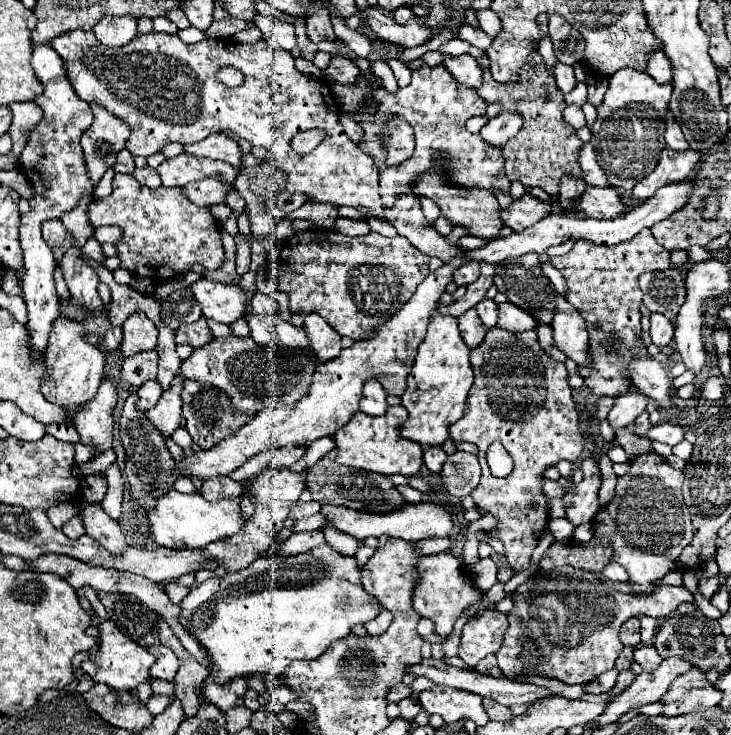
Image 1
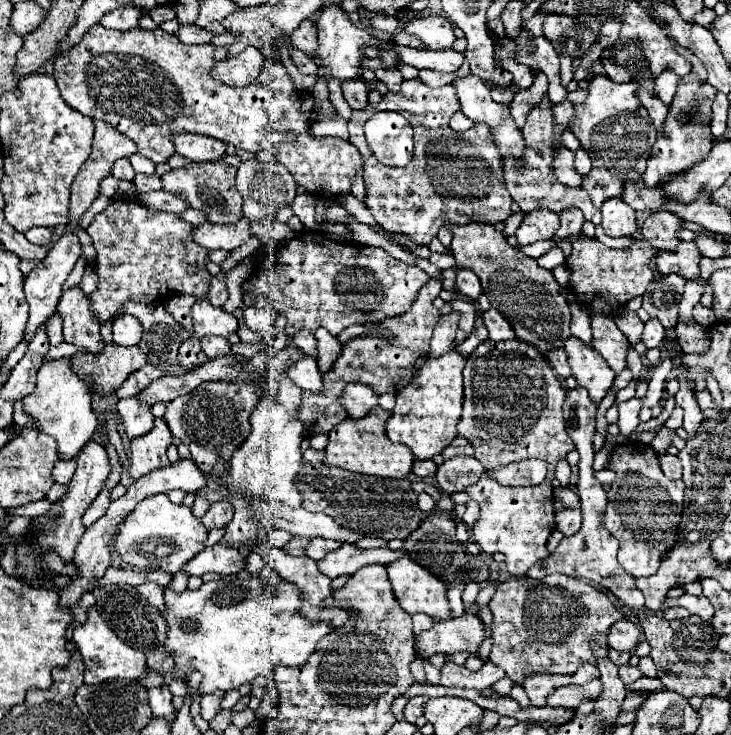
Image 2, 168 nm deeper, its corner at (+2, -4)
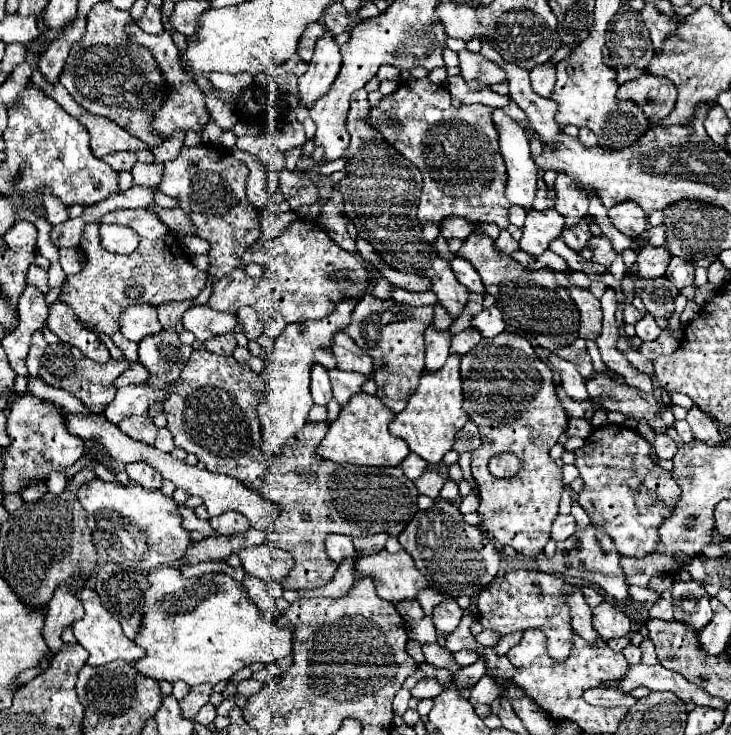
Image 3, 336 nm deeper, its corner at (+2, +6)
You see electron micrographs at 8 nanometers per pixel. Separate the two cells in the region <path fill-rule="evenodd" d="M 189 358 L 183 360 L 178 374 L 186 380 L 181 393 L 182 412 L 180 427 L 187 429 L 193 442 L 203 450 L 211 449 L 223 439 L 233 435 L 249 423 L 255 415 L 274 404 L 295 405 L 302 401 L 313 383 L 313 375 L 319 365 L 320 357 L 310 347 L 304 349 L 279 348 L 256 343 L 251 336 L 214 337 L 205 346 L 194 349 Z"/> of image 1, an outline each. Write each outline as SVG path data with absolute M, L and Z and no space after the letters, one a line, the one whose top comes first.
M251 336L214 337L205 346L194 349L189 358L183 360L178 374L186 380L212 385L228 397L232 415L247 415L252 418L274 404L295 405L302 401L313 383L313 375L320 357L310 347L304 349L279 348L256 343Z
M185 380L181 393L182 412L180 427L187 429L193 442L203 450L211 449L223 439L233 435L238 429L251 421L252 417L245 414L233 416L228 397L222 391L204 382Z

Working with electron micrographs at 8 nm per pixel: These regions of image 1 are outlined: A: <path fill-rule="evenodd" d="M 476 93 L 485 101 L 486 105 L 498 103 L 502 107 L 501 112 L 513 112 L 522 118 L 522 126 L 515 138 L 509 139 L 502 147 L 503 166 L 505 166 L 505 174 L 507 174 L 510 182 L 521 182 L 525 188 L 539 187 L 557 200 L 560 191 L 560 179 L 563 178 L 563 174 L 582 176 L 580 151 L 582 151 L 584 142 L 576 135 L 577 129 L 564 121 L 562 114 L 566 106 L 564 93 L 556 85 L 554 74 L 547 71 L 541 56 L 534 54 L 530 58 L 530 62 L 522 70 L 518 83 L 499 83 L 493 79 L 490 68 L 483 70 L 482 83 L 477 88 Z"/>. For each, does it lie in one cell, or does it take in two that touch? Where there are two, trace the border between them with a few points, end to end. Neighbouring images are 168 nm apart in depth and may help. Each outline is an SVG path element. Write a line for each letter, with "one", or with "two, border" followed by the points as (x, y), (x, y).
A: one

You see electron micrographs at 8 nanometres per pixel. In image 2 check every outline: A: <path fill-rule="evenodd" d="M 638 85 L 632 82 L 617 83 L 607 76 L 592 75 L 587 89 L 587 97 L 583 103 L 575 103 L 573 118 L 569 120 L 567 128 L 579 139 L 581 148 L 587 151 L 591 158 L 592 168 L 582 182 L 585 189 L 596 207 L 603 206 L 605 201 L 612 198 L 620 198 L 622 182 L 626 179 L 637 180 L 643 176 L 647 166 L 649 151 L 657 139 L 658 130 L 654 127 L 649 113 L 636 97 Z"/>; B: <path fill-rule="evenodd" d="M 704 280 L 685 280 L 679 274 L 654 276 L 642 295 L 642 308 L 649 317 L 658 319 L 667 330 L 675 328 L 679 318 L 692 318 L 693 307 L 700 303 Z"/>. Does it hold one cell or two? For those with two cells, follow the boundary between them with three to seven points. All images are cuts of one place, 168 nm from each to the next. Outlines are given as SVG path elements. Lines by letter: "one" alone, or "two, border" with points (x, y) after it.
A: one
B: two, border (687, 280), (678, 302), (679, 317)

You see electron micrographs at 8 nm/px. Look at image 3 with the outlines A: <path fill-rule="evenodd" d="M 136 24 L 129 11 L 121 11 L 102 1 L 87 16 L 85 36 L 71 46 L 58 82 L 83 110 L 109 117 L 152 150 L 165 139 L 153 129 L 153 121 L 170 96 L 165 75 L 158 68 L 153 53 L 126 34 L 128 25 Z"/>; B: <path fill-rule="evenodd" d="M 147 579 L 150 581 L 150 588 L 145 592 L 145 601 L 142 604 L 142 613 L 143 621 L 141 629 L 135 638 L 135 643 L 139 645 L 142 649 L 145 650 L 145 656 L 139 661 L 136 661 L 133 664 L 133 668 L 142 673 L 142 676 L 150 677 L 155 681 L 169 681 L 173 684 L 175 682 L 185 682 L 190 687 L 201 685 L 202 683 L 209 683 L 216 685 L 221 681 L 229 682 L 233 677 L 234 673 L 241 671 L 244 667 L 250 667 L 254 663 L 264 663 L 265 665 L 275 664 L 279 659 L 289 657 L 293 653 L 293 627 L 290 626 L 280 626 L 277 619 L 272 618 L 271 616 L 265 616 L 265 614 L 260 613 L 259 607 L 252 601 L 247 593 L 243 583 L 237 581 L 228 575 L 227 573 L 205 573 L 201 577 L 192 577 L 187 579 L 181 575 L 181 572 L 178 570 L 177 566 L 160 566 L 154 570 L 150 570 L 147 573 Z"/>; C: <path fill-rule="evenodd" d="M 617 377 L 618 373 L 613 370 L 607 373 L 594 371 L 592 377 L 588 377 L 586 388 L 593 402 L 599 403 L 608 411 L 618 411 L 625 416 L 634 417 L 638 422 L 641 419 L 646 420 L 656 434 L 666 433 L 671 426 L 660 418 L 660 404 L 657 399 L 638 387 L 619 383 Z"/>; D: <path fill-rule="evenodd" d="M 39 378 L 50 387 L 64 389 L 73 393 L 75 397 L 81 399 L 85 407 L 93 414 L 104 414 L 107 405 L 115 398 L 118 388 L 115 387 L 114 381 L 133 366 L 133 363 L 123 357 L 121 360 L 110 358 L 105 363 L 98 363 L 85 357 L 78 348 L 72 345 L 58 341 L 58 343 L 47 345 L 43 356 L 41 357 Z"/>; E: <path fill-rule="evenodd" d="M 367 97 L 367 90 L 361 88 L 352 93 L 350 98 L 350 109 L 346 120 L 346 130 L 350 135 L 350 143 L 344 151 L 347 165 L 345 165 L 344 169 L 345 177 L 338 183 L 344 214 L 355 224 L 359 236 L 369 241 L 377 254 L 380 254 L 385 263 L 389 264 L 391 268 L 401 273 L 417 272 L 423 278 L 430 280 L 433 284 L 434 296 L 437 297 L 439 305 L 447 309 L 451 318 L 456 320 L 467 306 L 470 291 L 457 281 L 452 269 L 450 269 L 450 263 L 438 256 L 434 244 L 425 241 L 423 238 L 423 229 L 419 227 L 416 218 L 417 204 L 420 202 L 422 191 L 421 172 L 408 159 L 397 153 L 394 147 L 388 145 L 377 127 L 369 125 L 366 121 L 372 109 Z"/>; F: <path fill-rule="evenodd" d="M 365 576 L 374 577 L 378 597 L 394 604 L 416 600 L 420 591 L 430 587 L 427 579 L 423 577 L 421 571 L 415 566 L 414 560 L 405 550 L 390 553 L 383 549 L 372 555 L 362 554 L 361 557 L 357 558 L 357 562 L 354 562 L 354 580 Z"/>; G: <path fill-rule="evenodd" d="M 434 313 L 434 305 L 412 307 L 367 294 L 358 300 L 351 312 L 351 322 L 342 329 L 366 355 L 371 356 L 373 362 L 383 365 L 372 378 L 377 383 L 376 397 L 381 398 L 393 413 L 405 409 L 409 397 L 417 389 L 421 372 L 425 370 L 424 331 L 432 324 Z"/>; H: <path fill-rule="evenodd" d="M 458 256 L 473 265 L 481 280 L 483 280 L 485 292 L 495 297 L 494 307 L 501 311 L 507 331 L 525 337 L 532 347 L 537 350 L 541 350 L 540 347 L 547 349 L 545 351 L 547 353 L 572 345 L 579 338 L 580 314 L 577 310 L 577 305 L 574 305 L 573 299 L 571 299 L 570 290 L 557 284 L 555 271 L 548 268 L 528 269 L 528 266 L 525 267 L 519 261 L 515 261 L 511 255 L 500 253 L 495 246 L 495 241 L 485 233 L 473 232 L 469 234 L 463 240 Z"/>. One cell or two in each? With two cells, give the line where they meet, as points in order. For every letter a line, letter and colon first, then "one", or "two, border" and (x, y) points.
A: one
B: one
C: one
D: one
E: one
F: one
G: one
H: one

